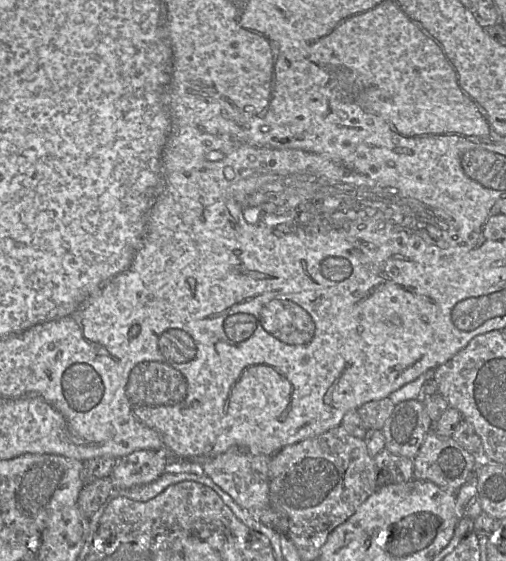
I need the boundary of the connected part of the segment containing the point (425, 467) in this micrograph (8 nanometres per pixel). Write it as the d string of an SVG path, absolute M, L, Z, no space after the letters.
M431 428L413 462L415 479L457 492L474 474L479 457L469 453L452 437L438 436Z

